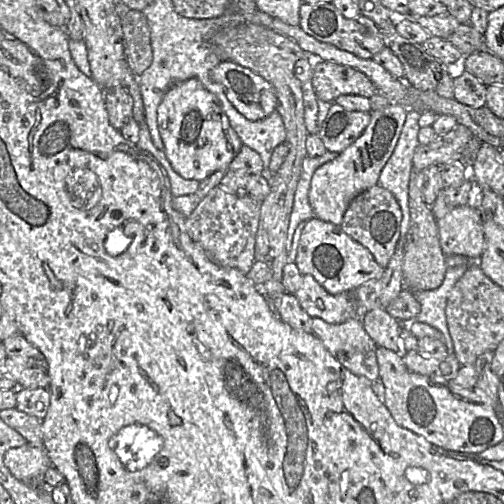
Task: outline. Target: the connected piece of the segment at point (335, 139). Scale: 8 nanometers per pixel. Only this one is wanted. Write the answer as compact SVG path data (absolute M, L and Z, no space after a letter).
M332 103L317 134L327 151L341 153L360 137L369 122L370 113L348 110Z

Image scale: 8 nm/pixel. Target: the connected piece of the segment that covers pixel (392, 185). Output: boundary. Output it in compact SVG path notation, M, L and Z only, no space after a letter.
M408 110L397 145L378 180L378 186L390 191L401 208L402 223L397 247L403 247L403 252L410 225L408 190L412 176L413 154L420 145L418 132L421 114L422 112L416 110Z

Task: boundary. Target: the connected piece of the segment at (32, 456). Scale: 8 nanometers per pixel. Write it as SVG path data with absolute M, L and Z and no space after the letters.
M29 443L9 449L4 464L18 480L33 486L45 486L44 477L50 467L50 459L44 447Z

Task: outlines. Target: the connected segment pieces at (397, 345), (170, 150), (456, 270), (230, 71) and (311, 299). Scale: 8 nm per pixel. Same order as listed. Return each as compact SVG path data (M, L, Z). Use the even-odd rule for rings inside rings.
M371 310L360 319L377 347L384 347L401 355L407 353L402 349L400 322L385 310Z
M196 78L177 83L165 93L157 108L157 125L167 159L185 179L201 182L216 171L229 170L243 145L218 99Z
M473 261L470 265L449 268L446 272L443 283L436 289L412 292L414 298L421 306L420 313L414 318L414 320L416 322L426 323L439 330L443 335L443 342L447 347L449 354L454 354L454 348L446 320L445 310L447 300L456 282L466 270L476 262L477 261Z
M224 60L210 71L210 78L223 87L228 100L248 120L261 120L276 110L275 88L248 68Z
M302 275L301 287L294 293L302 309L312 318L341 324L356 317L352 292L330 294L311 275Z

